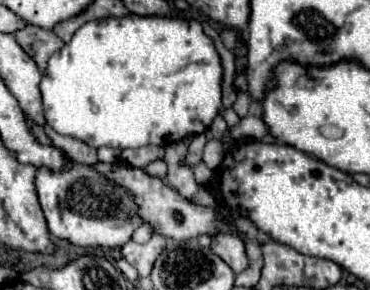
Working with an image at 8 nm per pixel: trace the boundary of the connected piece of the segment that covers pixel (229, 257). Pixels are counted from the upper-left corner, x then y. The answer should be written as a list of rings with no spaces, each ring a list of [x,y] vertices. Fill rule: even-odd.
[[[225,231],[213,233],[211,251],[219,255],[235,273],[241,273],[249,265],[247,255],[245,255],[245,245],[235,233],[225,233]]]

